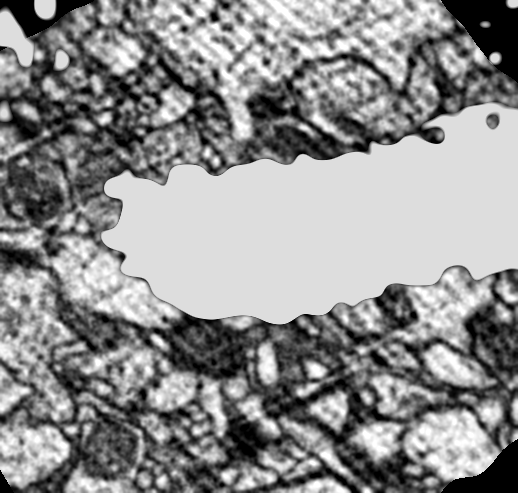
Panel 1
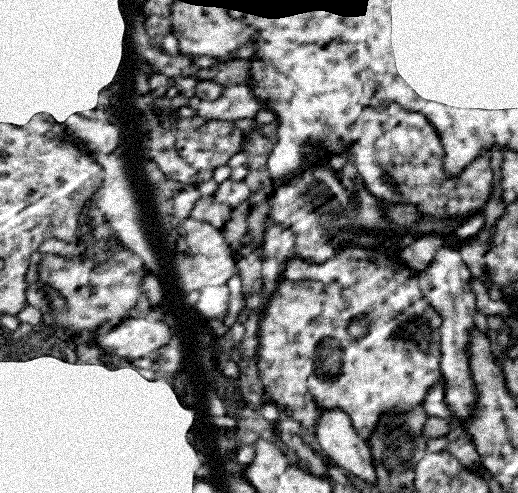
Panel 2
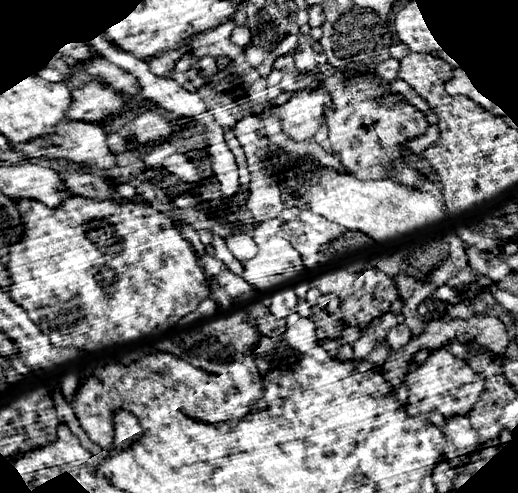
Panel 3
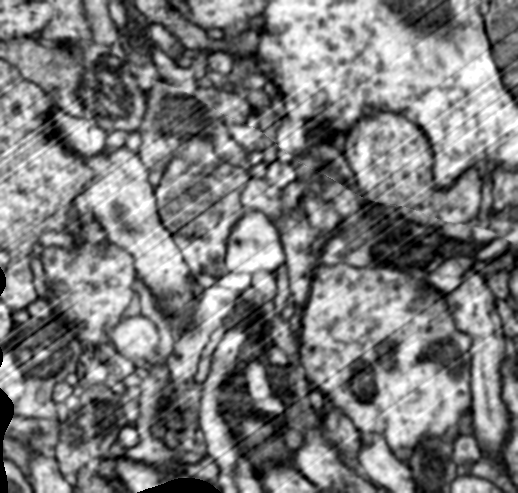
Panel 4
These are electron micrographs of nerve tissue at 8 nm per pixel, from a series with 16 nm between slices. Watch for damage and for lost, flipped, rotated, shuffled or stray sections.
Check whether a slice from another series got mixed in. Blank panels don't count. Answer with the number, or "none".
none

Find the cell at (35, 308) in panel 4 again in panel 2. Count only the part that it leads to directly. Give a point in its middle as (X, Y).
(32, 316)

